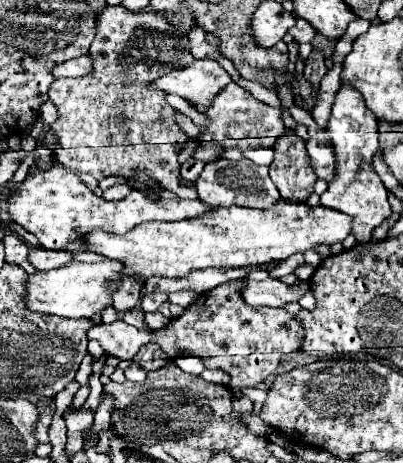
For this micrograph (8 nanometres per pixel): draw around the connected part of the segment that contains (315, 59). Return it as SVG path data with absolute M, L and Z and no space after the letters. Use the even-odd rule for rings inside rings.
M312 51L308 61L306 61L306 67L304 67L304 77L314 85L312 89L316 91L320 87L320 81L322 77L326 75L326 65L324 65L324 55L320 51Z

